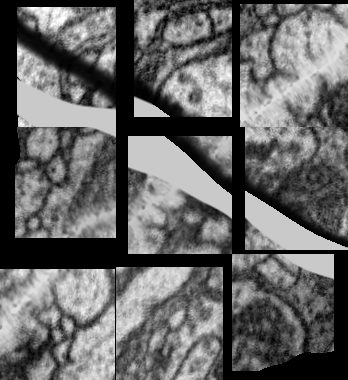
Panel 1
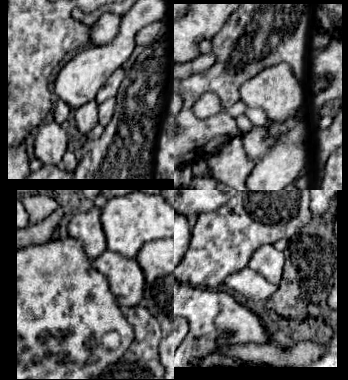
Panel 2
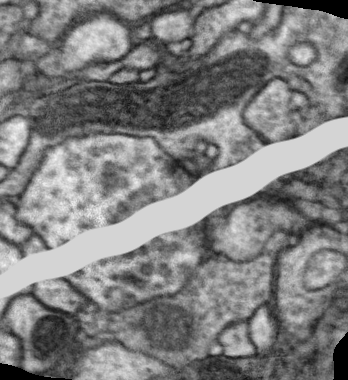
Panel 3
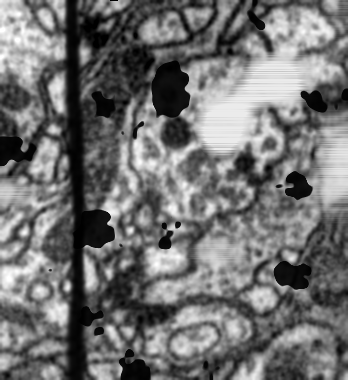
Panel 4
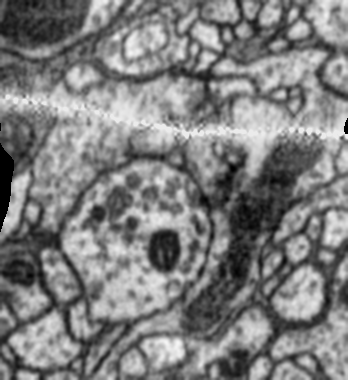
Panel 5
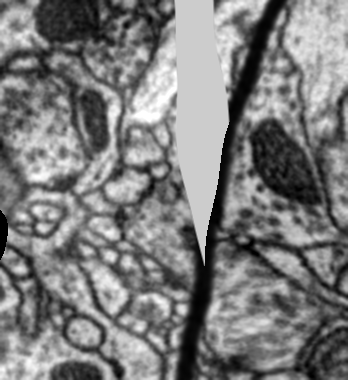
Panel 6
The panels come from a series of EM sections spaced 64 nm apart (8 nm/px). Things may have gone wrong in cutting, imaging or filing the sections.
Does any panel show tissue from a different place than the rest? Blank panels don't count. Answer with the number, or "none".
6

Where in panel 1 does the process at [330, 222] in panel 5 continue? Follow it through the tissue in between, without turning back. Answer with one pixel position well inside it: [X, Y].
[41, 145]

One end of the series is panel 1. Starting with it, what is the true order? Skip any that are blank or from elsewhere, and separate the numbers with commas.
1, 2, 3, 4, 5

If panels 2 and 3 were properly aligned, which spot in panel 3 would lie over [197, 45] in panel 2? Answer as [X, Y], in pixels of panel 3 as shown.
[245, 24]

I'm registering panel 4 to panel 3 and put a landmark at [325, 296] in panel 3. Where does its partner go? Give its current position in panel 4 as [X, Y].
[221, 353]

